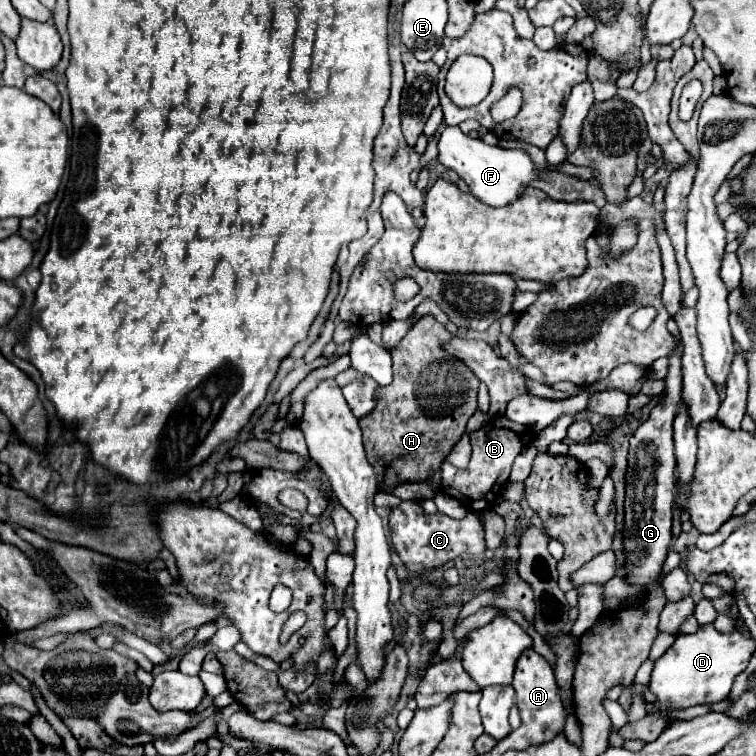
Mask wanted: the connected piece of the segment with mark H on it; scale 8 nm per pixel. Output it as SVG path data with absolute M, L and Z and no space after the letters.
M425 315L407 331L401 343L389 351L393 359L393 383L377 387L375 409L359 419L367 459L379 475L379 491L389 491L391 487L407 481L425 481L429 477L429 469L437 469L443 457L461 439L467 419L477 409L479 379L455 357L447 359L449 355L441 349L441 343L449 341L449 337L451 333L443 323L433 315Z

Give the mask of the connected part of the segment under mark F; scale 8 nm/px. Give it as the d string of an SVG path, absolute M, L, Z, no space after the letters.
M445 127L445 131L439 137L439 163L445 169L455 171L467 185L469 191L479 197L481 201L485 201L487 205L493 207L501 207L507 205L511 201L515 201L519 197L519 193L529 185L529 181L545 171L545 169L553 169L553 167L535 167L533 161L529 159L529 155L521 149L503 149L503 147L493 147L487 145L483 139L473 139L469 135L465 135L459 127Z

